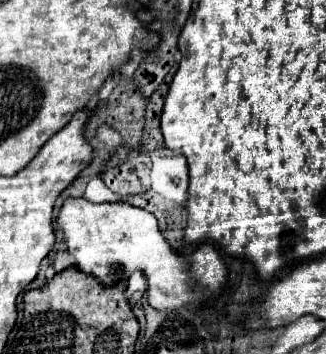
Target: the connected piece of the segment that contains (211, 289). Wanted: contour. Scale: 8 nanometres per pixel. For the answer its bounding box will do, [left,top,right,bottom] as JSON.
[57,197,227,309]

